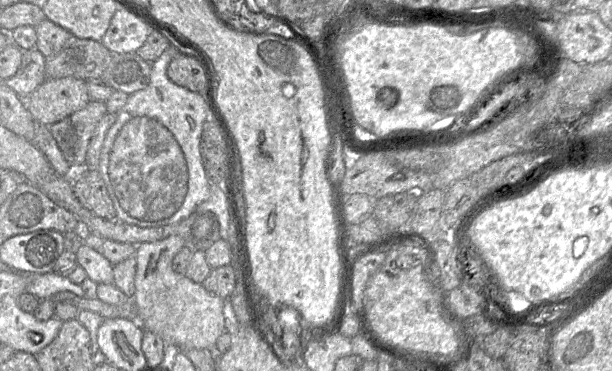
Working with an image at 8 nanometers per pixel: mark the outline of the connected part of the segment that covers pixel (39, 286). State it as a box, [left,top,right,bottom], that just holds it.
[25,271,85,300]

